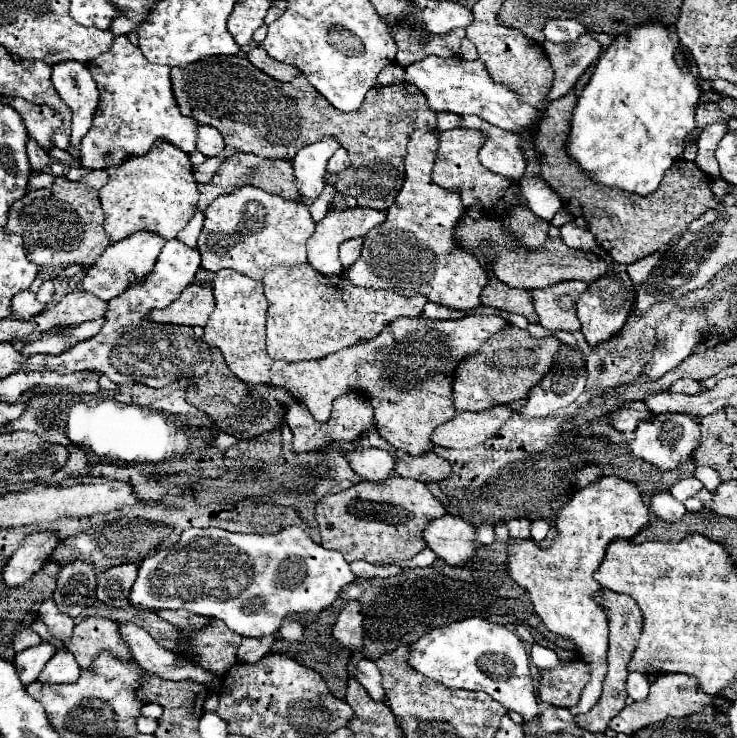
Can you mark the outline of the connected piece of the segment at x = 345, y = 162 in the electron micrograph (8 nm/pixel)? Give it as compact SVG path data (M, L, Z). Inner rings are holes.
M339 148L339 150L335 152L335 156L329 160L327 172L329 172L329 174L335 174L335 172L341 172L341 170L345 170L345 168L349 168L349 156L347 156L345 148Z

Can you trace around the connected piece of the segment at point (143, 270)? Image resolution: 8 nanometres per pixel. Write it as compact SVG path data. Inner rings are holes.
M137 232L137 236L129 236L129 240L121 240L117 244L111 244L103 256L87 268L85 278L81 280L81 286L85 292L95 294L101 300L111 300L115 296L119 296L131 282L145 278L155 262L157 256L161 252L161 248L165 246L167 240L161 240L161 236L153 236L153 232Z

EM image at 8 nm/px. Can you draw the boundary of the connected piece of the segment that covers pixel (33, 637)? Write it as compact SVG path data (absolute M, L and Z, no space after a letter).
M31 628L19 630L19 632L15 634L15 650L17 650L17 652L21 652L21 650L25 650L25 648L29 648L29 646L37 646L37 644L41 644L41 642L43 642L43 638L41 638L37 632L33 632Z

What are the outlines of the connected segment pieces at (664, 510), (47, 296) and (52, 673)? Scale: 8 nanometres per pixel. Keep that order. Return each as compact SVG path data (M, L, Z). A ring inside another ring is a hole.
M659 492L651 498L653 512L665 522L677 522L685 514L685 506L677 502L669 492Z
M51 280L43 282L43 286L41 286L39 292L37 292L37 300L39 300L41 304L51 304L51 300L53 300L53 282L51 282Z
M56 648L51 660L45 664L39 680L47 684L73 684L81 676L81 666L67 648Z

